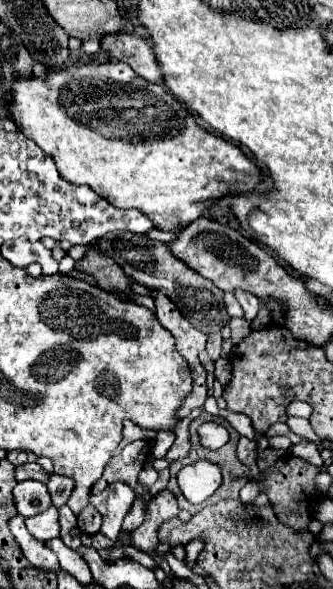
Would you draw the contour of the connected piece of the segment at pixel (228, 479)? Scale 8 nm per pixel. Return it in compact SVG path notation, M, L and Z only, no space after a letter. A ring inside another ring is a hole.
M202 411L202 413L200 413L196 419L192 419L192 423L190 423L190 445L192 445L192 447L190 447L190 453L188 453L184 459L178 459L178 461L172 461L172 463L170 463L172 481L170 481L168 489L170 489L174 495L182 495L180 489L178 489L178 483L176 483L176 473L178 473L182 467L186 467L188 463L192 463L192 461L208 459L208 461L214 461L216 465L220 465L222 477L224 477L224 483L222 483L220 489L216 491L214 499L222 499L222 495L238 497L238 491L240 491L248 481L256 481L256 479L252 477L250 469L248 469L248 467L238 459L238 455L236 455L238 439L240 439L238 431L236 431L232 425L228 425L228 421L224 423L224 419ZM206 421L222 423L222 425L226 425L228 431L230 431L230 441L228 441L224 447L220 447L218 451L208 451L208 449L204 449L204 447L200 445L200 441L198 441L196 429L198 429L198 425L202 425L202 423L206 423Z

